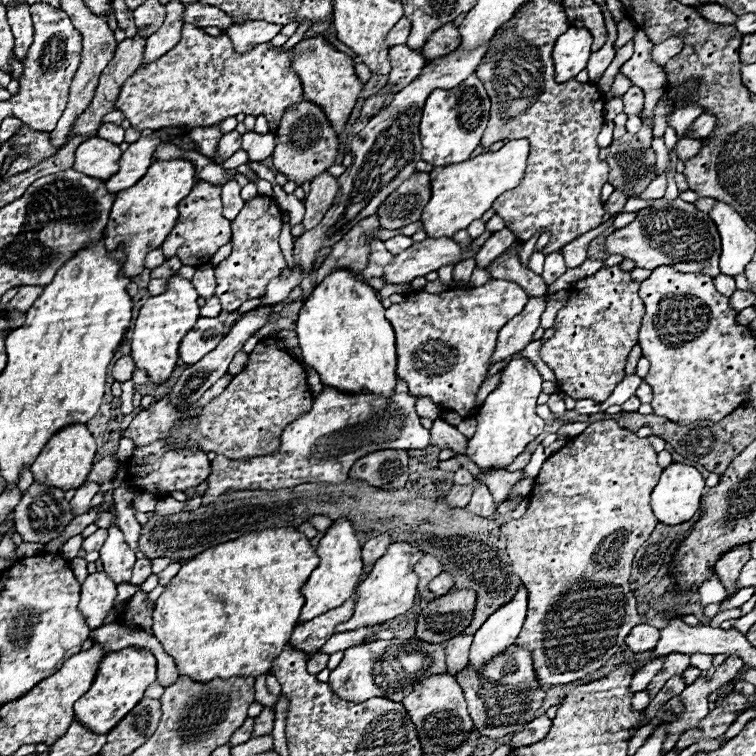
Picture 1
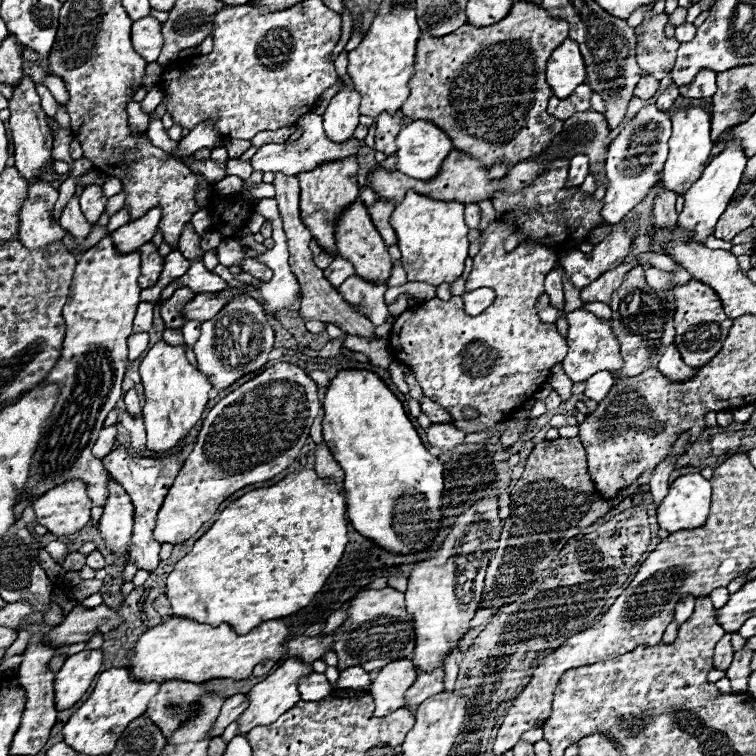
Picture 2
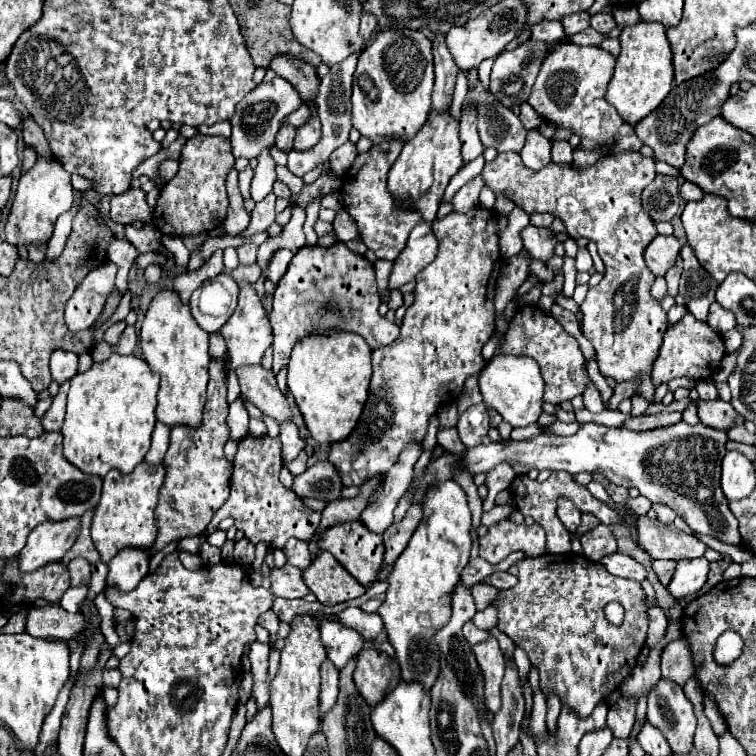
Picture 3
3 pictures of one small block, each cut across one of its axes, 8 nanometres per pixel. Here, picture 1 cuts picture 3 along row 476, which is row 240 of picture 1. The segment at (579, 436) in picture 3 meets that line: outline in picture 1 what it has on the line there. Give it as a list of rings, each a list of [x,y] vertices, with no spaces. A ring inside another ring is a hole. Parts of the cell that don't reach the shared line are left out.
[[[658,198],[654,206],[646,208],[646,212],[640,210],[638,218],[630,226],[620,228],[606,238],[606,250],[610,254],[622,254],[646,270],[654,270],[656,266],[672,266],[684,272],[704,272],[712,278],[720,274],[720,234],[714,222],[708,214],[696,210],[694,204],[680,198],[670,204],[664,198]],[[426,238],[422,242],[414,242],[404,252],[396,254],[388,266],[384,266],[384,282],[388,284],[404,284],[412,282],[418,276],[426,276],[442,266],[456,264],[468,248],[460,248],[450,238]]]

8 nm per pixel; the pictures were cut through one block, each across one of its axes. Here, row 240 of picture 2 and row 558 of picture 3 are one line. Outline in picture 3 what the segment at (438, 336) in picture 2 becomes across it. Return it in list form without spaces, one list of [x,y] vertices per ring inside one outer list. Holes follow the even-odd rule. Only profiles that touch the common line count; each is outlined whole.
[[[510,518],[492,524],[480,540],[480,558],[498,564],[510,552],[524,552],[526,558],[546,554],[546,536],[538,524],[514,524]]]

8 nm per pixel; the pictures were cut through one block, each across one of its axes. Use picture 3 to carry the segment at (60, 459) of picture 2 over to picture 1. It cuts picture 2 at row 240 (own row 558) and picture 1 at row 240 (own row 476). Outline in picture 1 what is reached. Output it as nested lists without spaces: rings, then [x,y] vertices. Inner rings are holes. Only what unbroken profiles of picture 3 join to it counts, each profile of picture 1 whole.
[[[168,160],[168,162],[152,162],[148,174],[136,182],[136,186],[122,190],[116,194],[116,202],[110,212],[110,220],[106,226],[106,250],[118,250],[122,246],[124,260],[122,270],[126,276],[142,274],[144,258],[148,250],[156,250],[162,246],[164,238],[172,232],[172,226],[178,218],[178,204],[186,198],[196,184],[194,166],[188,160]]]

